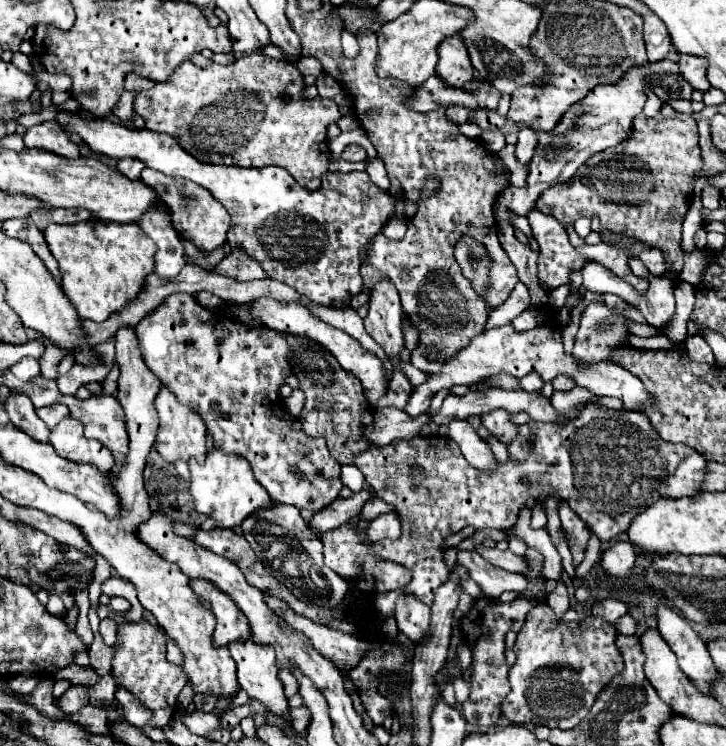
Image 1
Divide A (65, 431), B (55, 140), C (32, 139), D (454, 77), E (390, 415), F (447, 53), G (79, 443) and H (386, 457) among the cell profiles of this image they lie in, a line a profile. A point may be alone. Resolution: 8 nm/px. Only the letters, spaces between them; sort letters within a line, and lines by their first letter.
A G
B C
D F
E
H

